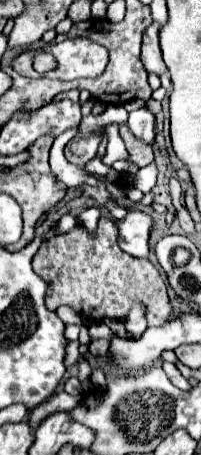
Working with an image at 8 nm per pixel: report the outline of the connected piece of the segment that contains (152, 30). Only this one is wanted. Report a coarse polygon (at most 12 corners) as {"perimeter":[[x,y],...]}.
{"perimeter":[[152,23],[142,41],[142,63],[148,73],[166,71],[158,31]]}

